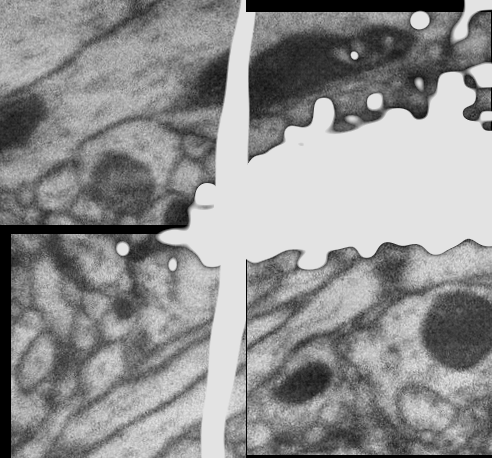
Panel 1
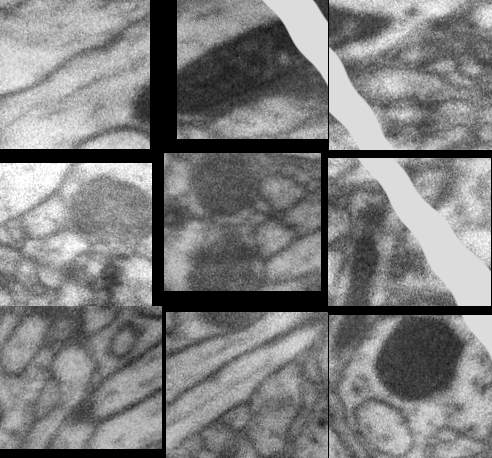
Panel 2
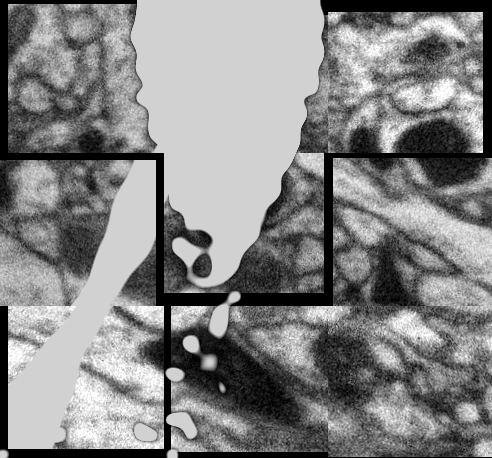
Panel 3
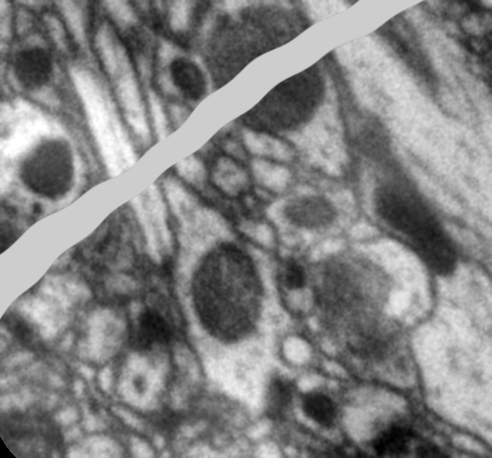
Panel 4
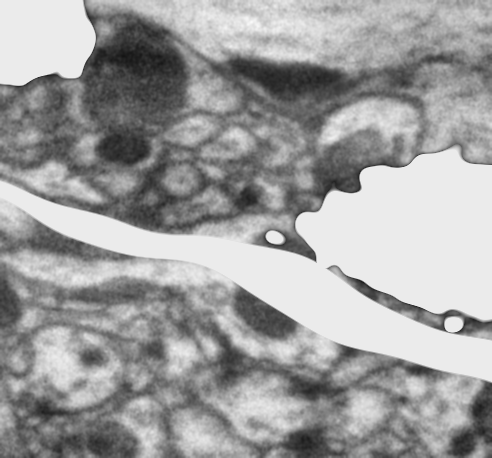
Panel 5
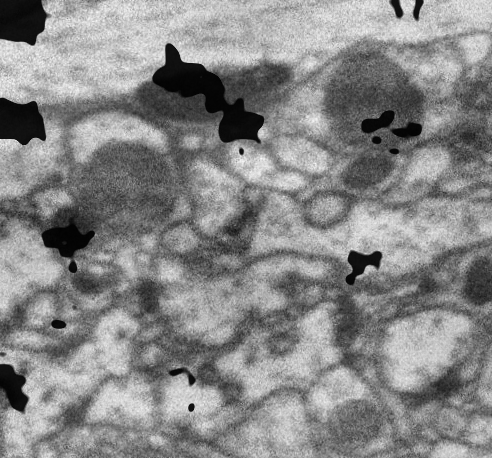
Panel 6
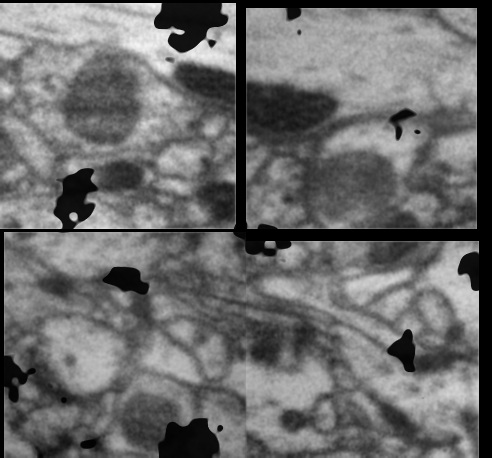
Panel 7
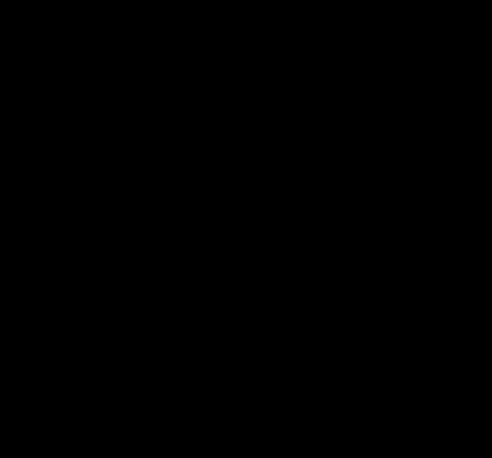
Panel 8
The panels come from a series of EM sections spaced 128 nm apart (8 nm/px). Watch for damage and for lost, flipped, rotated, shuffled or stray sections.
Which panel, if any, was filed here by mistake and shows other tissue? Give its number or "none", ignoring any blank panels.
none

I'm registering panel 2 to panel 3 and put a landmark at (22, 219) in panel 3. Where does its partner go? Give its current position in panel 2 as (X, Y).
(25, 235)

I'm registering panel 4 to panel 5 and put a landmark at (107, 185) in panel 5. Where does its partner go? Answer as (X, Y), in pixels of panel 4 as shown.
(162, 89)

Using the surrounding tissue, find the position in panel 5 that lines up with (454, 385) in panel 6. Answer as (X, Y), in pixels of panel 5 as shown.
(33, 398)

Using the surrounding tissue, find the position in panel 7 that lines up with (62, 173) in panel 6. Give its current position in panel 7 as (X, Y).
(414, 181)

